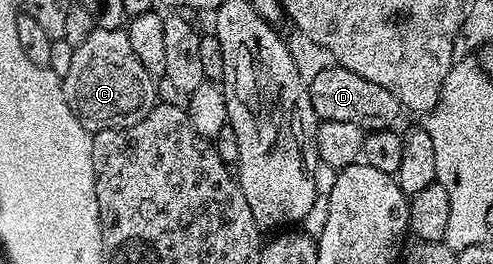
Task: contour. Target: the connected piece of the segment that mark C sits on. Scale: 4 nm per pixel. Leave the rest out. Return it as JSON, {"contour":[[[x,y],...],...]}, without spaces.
{"contour":[[[93,27],[92,33],[75,45],[71,52],[72,57],[68,60],[68,69],[65,70],[64,76],[62,72],[64,103],[70,106],[73,117],[79,120],[81,125],[92,130],[134,126],[134,122],[142,122],[142,118],[146,118],[146,114],[150,114],[150,110],[156,107],[157,81],[146,70],[146,66],[138,62],[138,54],[134,54],[134,46],[130,46],[130,38],[123,27]]]}

